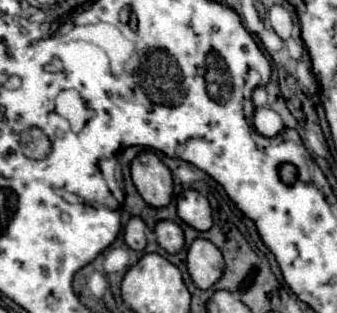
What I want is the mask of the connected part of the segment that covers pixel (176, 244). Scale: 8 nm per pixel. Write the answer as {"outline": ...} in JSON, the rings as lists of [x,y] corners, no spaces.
{"outline":[[[160,220],[156,224],[154,232],[156,232],[156,240],[158,240],[160,248],[166,250],[168,254],[176,254],[184,246],[184,234],[182,234],[180,226],[170,220]]]}

